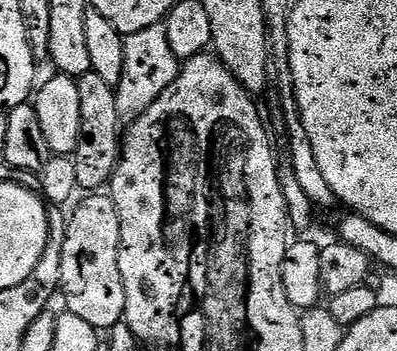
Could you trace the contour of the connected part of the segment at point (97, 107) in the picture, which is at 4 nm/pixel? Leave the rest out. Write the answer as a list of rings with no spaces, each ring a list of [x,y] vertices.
[[[94,72],[83,74],[77,80],[81,95],[81,136],[74,152],[77,184],[83,192],[99,192],[110,183],[119,166],[121,155],[121,121],[117,110],[116,87],[109,85]]]

